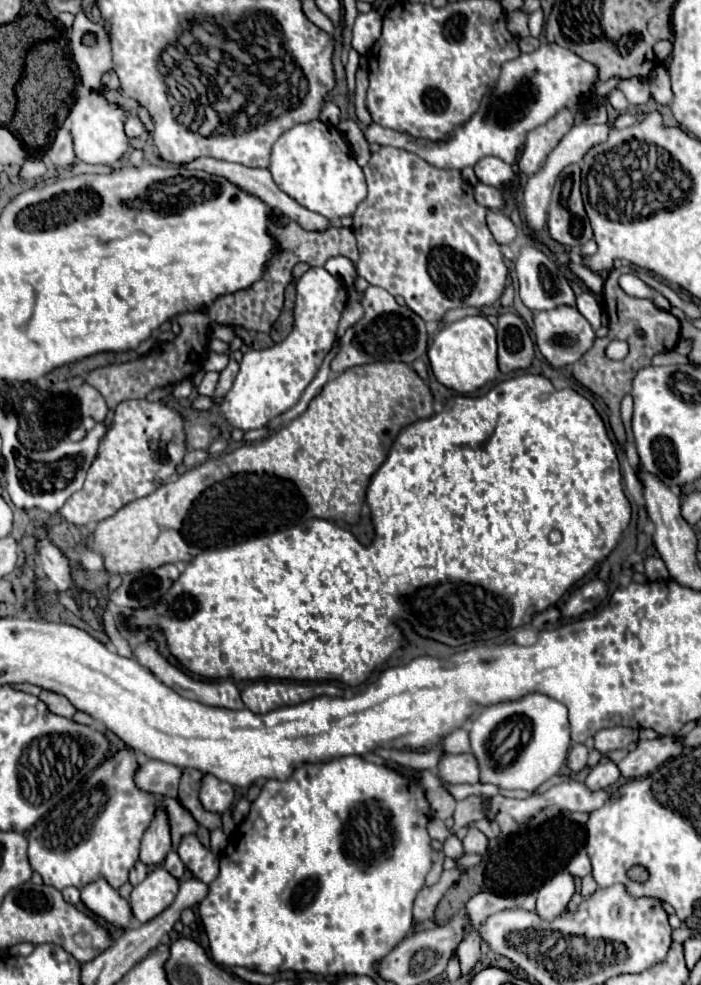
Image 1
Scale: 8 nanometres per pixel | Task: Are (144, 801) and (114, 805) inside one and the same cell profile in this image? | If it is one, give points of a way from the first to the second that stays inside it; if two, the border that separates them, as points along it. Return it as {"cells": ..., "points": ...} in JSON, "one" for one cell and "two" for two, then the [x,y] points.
{"cells":"one","points":[[139,801]]}

